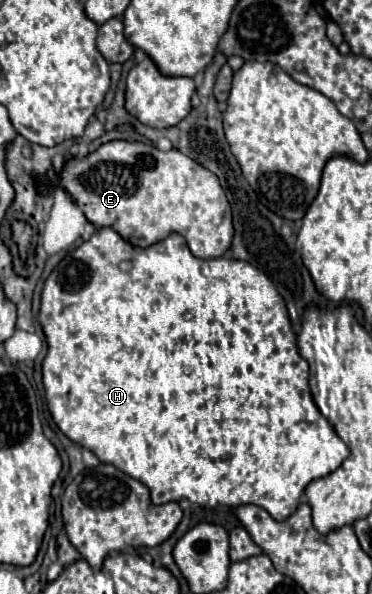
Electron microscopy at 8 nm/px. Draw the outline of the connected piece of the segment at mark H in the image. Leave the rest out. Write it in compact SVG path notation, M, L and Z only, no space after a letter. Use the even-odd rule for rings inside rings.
M102 227L72 253L66 253L66 257L52 269L50 277L44 281L38 321L48 343L48 353L42 361L42 383L46 389L46 405L54 423L70 441L92 451L102 463L112 463L116 469L122 469L122 473L142 481L150 489L152 505L164 505L180 499L188 499L208 509L218 505L242 507L252 503L266 509L274 519L284 521L298 507L304 487L310 481L338 469L350 455L346 443L334 433L332 425L320 415L312 401L306 375L308 365L298 353L296 335L292 331L282 295L260 269L246 261L226 257L198 259L178 233L140 249L124 241L114 229ZM124 259L132 263L130 271L120 271L120 263Z

